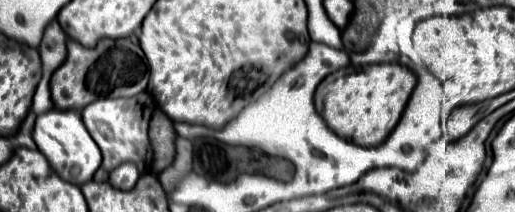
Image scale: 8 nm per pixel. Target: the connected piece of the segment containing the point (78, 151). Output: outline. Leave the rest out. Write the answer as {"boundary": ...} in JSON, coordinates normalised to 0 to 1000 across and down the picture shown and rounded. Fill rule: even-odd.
{"boundary":[[[103,509],[99,528],[87,528],[72,547],[68,613],[64,613],[64,660],[72,698],[83,717],[83,736],[95,755],[99,792],[130,858],[161,877],[165,858],[181,849],[181,821],[196,783],[196,708],[184,679],[184,660],[173,642],[169,604],[161,594],[157,538],[138,519],[138,528],[118,528]]]}

